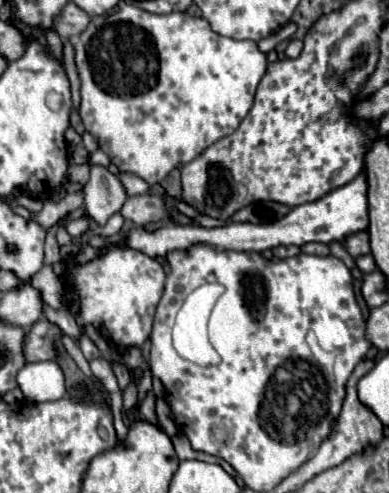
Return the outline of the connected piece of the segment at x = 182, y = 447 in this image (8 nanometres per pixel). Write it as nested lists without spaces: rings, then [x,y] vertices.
[[[183,434],[171,437],[171,441],[173,442],[177,458],[180,461],[198,459],[209,463],[216,463],[221,465],[223,469],[231,476],[234,476],[236,474],[235,470],[233,470],[233,468],[224,460],[221,460],[221,458],[217,458],[216,456],[211,456],[202,452],[194,451],[191,448],[189,441],[187,440],[187,438],[185,438],[185,436],[183,436]]]

